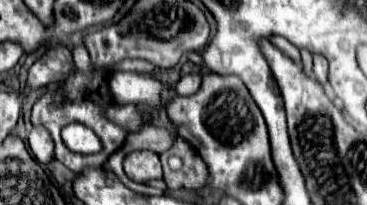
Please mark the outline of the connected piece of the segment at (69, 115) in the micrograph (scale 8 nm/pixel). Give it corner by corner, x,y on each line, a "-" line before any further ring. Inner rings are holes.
83,45
75,47
72,50
72,56
74,72
56,90
46,92
34,104
30,120
32,120
34,126
44,126
50,132
50,136
54,140
54,158
60,160
64,166
68,166
72,172
80,174
84,168
98,168
98,166
102,166
124,144
124,140
128,136
128,130
124,130
122,126
118,126
116,122
112,122
106,116
106,108
114,104
114,98
110,94
110,74
116,72
116,70
130,70
130,72
138,72
138,74
150,74
156,66
146,62
146,60
122,60
116,66
110,66
110,68
96,68
96,66
92,66
89,53
-
56,92
62,94
62,102
58,102
58,104
54,102
54,94
-
68,122
82,122
88,128
94,128
94,132
102,140
102,150
98,154
90,154
90,156
80,156
80,154
68,152
68,148
62,144
62,138
60,138
60,130

